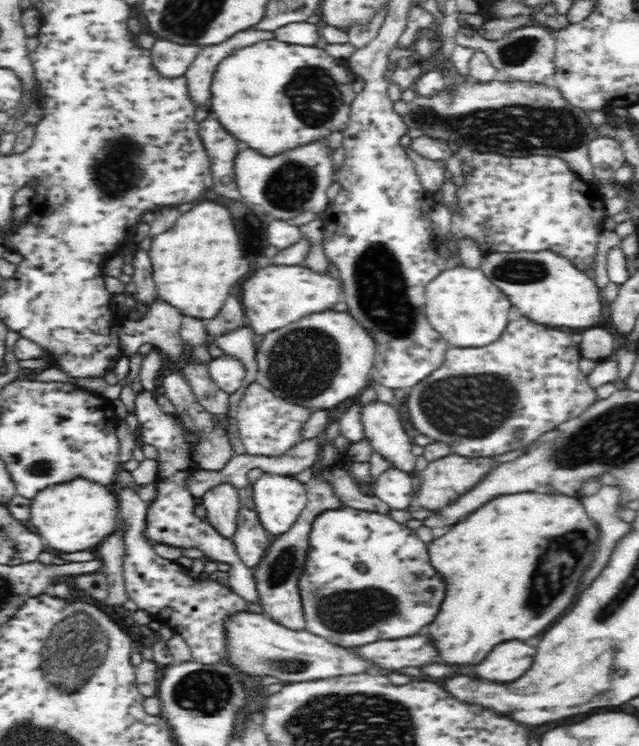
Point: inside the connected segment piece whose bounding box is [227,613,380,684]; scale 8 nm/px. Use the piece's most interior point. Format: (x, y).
(259, 645)

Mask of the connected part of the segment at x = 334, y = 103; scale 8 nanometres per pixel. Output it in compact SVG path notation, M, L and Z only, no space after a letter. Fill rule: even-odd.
M263 40L237 50L220 63L211 84L211 111L247 147L264 156L274 156L318 138L327 139L334 130L343 130L355 96L352 84L357 78L346 61L331 57L324 49Z

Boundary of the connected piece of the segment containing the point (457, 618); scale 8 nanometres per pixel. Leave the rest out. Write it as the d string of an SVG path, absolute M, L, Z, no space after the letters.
M541 489L498 494L470 514L468 520L458 522L444 536L436 538L428 552L432 566L448 580L448 596L432 626L442 658L450 664L480 662L500 642L526 640L546 632L577 601L582 570L597 549L599 533L579 497L546 494Z

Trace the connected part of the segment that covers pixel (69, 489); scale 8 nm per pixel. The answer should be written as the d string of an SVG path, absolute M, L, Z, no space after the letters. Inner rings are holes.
M84 479L45 488L30 502L28 525L40 535L50 552L74 554L92 550L116 532L119 524L119 502L105 486Z

